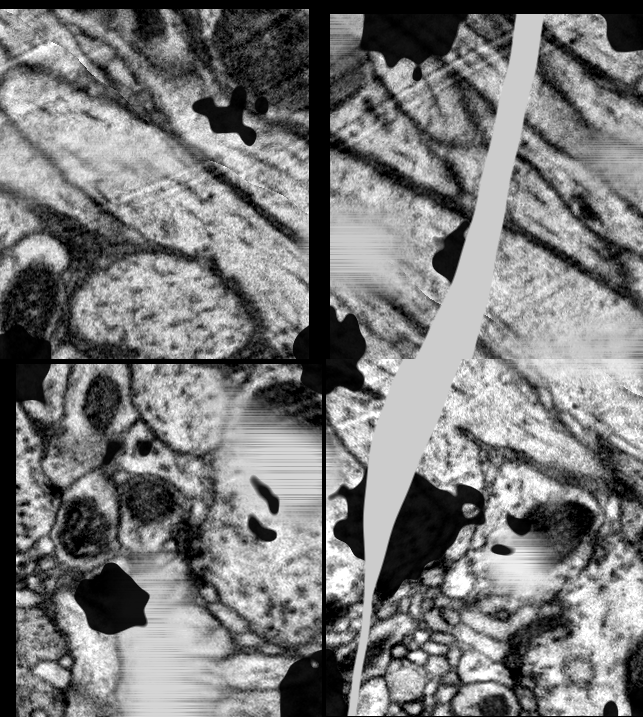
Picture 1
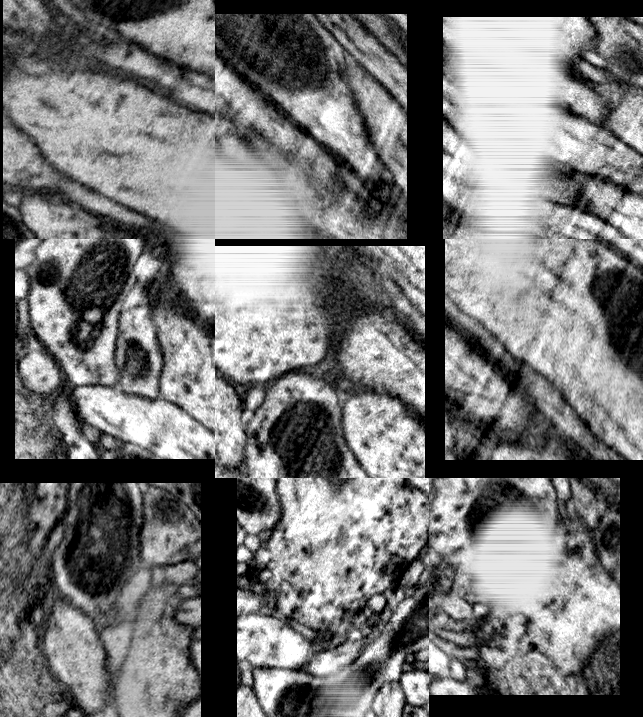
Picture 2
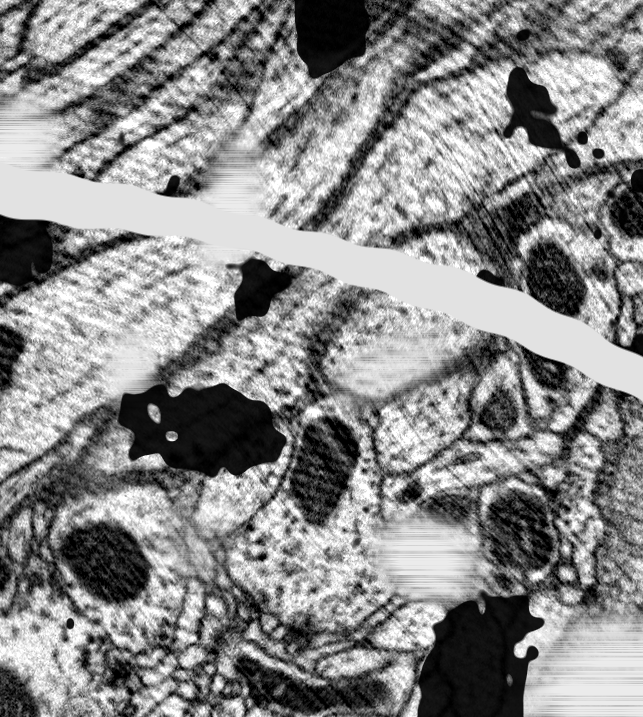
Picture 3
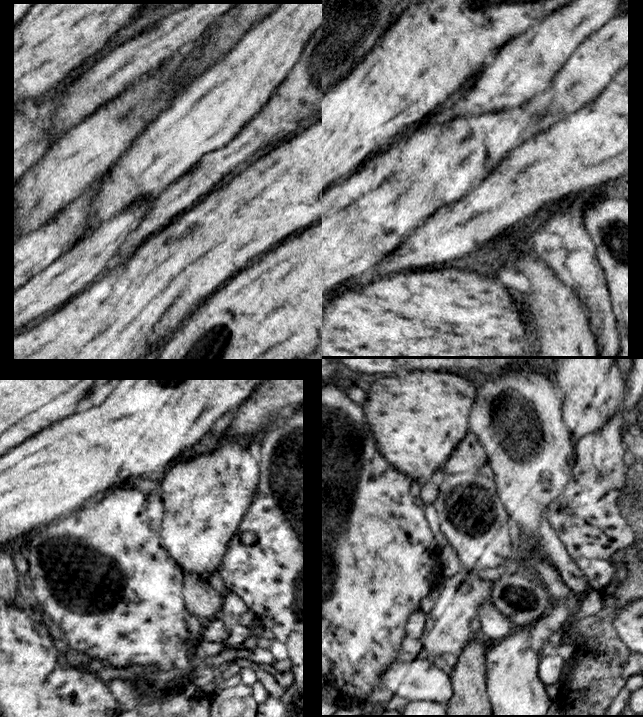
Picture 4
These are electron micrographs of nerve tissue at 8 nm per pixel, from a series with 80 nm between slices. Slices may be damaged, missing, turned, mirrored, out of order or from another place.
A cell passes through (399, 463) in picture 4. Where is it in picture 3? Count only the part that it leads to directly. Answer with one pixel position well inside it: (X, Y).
(418, 424)

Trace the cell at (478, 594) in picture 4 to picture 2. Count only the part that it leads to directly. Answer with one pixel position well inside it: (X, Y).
(267, 642)

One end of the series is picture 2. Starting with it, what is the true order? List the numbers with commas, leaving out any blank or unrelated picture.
2, 3, 1, 4

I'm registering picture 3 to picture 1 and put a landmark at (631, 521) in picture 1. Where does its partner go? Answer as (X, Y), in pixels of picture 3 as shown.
(22, 556)

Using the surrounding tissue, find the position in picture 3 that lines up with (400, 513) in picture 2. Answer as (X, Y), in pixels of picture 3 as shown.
(259, 541)

